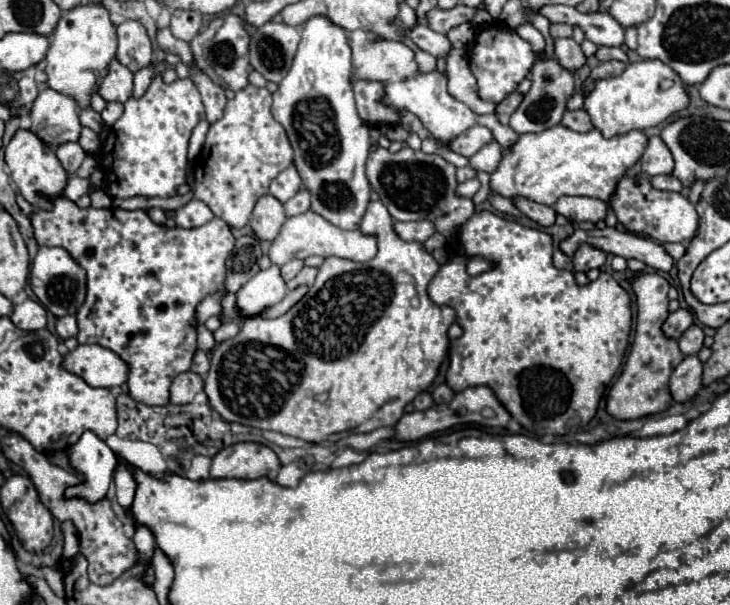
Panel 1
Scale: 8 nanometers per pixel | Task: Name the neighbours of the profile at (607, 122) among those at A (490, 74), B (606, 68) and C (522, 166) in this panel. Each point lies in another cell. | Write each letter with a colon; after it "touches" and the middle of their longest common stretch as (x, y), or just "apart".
A: apart
B: touches (606, 77)
C: touches (619, 133)

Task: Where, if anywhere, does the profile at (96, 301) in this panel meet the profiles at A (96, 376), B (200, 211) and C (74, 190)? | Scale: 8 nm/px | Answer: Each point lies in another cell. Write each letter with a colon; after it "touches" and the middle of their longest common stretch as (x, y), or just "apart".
A: touches (114, 353)
B: touches (193, 227)
C: touches (68, 199)

